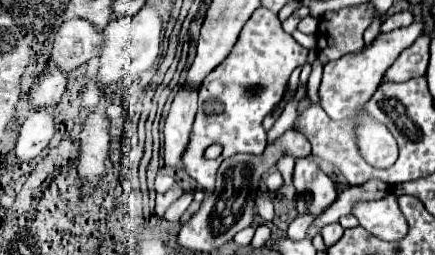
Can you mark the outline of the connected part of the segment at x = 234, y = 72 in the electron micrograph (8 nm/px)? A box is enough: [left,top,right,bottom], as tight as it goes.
[184,25,308,191]

